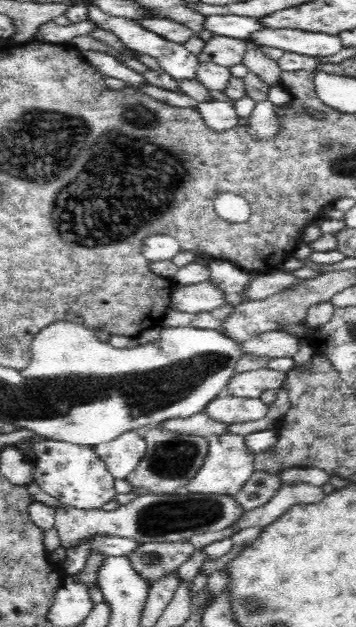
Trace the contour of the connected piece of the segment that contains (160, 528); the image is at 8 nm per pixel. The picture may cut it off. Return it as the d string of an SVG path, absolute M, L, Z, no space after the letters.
M185 491L174 494L144 494L136 500L120 506L113 512L80 510L63 506L55 510L55 528L61 539L61 546L72 549L95 535L134 538L141 543L174 543L190 541L196 534L218 532L232 527L245 511L228 495L204 495Z

